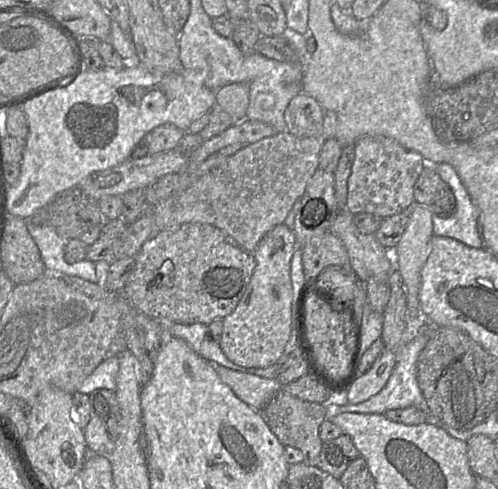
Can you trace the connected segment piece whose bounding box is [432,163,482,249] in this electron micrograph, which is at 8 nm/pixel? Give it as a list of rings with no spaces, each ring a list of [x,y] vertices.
[[[448,163],[435,166],[442,180],[450,187],[455,199],[456,210],[450,217],[432,212],[433,234],[456,239],[471,248],[481,249],[482,240],[477,231],[479,210],[474,205],[458,173]]]

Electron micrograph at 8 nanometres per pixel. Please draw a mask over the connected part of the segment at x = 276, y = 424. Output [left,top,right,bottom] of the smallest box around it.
[260,388,326,466]

